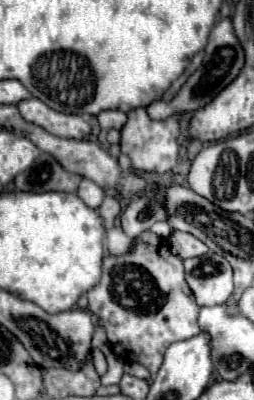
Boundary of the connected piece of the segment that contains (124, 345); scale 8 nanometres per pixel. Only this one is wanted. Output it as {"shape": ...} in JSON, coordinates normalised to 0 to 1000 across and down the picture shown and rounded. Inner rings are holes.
{"shape":[[[571,578],[508,638],[406,648],[398,708],[343,733],[350,778],[406,803],[445,883],[492,908],[571,913],[594,938],[634,918],[673,858],[744,848],[791,828],[776,808],[783,763],[713,678],[720,653],[665,628],[657,608]]]}

